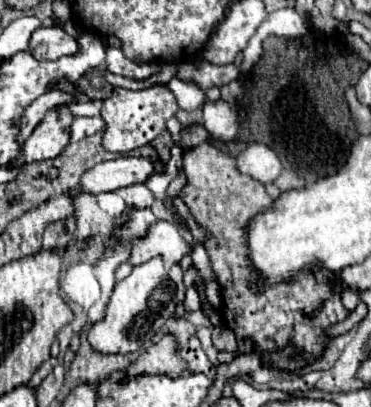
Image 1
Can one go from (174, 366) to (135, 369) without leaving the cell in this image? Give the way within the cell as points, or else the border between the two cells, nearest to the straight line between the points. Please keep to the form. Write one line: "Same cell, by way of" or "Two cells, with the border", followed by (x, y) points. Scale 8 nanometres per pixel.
Same cell, by way of (156, 362)

